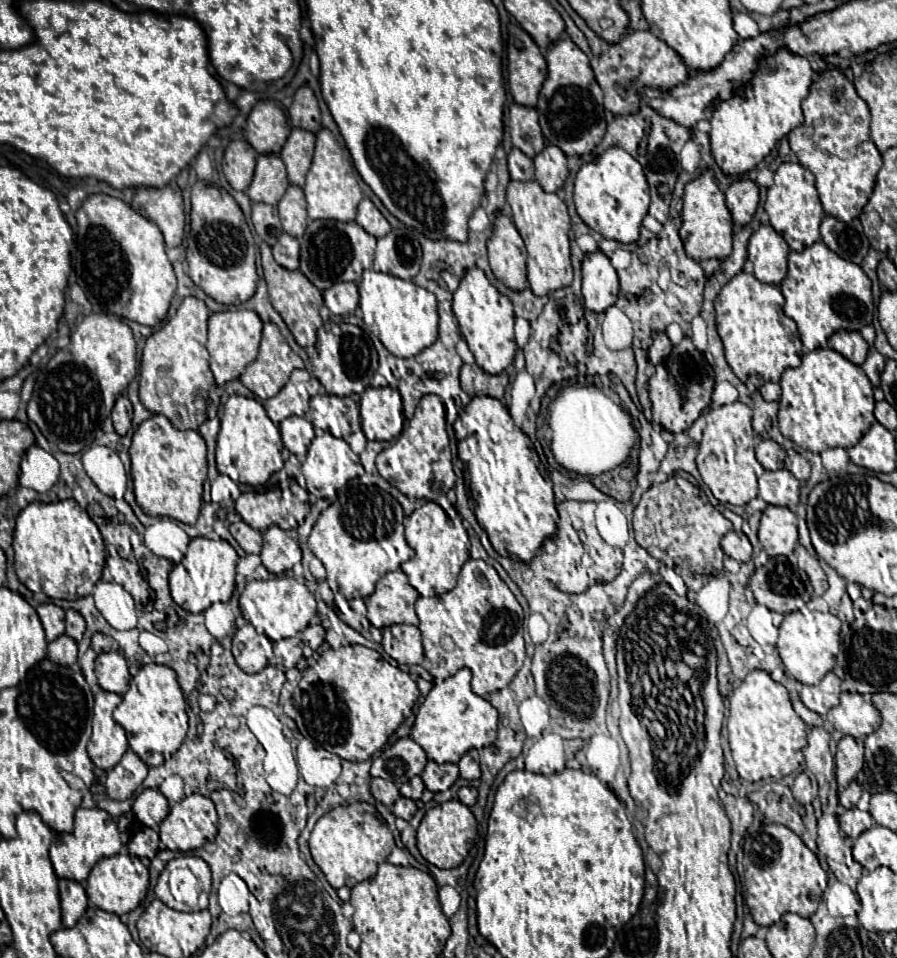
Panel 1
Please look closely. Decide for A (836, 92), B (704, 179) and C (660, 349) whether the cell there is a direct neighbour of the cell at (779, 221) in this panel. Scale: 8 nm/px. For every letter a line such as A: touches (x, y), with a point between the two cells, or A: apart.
A: touches (814, 183)
B: apart
C: apart

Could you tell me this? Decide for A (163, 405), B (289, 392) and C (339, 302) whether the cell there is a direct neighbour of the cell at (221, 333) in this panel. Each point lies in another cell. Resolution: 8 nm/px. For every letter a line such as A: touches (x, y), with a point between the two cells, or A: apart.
A: touches (208, 351)
B: apart
C: apart

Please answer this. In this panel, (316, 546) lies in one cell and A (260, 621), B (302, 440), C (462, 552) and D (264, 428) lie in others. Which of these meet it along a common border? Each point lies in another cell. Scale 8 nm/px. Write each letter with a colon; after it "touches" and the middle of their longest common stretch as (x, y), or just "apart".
A: apart
B: apart
C: touches (407, 543)
D: apart

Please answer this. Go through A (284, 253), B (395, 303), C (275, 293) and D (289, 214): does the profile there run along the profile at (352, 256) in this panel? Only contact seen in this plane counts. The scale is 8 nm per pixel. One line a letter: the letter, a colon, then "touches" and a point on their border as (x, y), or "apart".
A: touches (299, 254)
B: touches (362, 273)
C: touches (310, 281)
D: touches (305, 229)

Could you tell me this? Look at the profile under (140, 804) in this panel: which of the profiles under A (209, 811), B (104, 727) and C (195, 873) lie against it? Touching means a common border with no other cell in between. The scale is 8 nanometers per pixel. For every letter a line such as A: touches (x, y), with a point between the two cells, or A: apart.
A: touches (164, 817)
B: apart
C: apart

